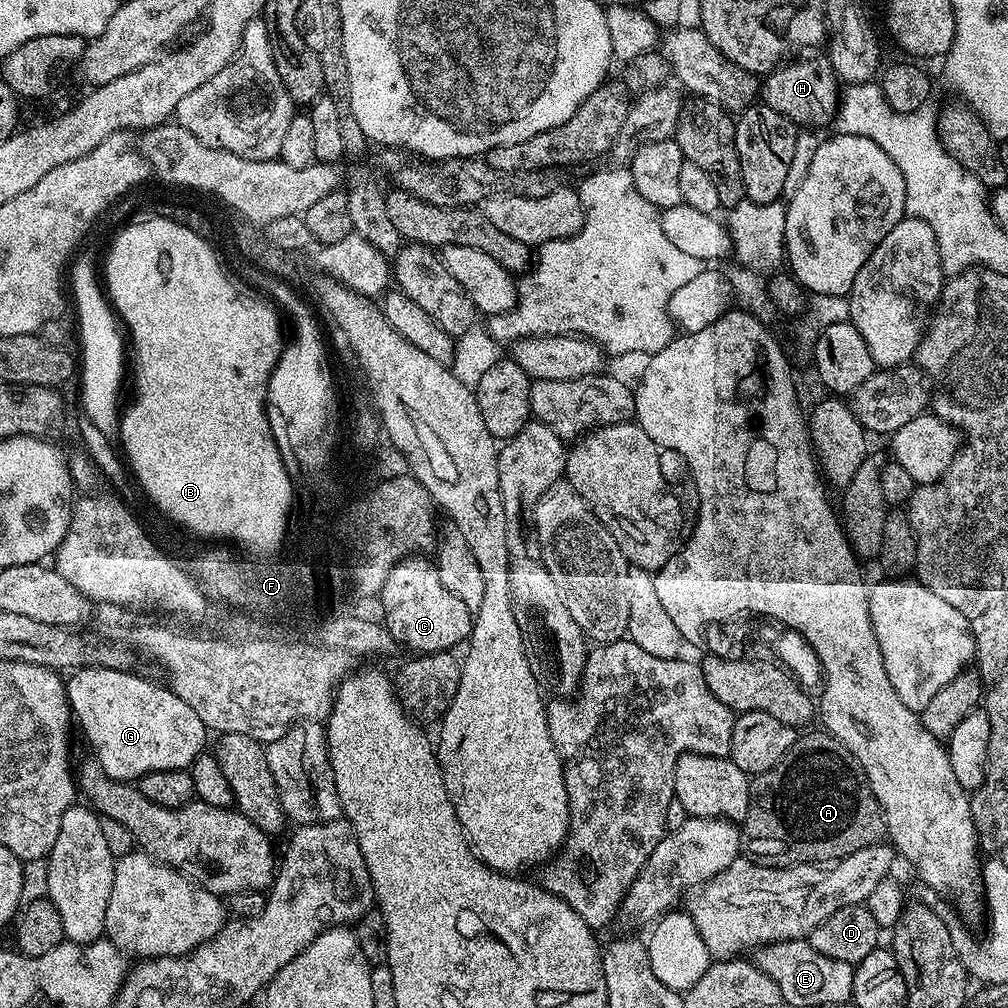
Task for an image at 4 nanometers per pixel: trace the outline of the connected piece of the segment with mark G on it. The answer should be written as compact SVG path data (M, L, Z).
M78 668L66 680L68 707L72 709L75 723L80 723L80 728L92 747L91 755L111 780L136 782L154 770L187 769L205 751L206 729L202 718L198 718L198 714L194 714L194 710L190 710L190 706L186 706L186 702L182 702L182 698L178 698L178 694L174 694L171 688L163 683L151 684L136 675L135 671Z

